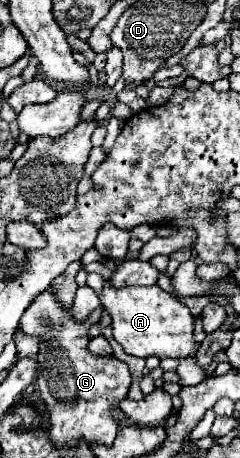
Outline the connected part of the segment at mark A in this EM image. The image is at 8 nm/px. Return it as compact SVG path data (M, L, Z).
M104 281L102 293L98 295L102 307L112 317L114 339L124 347L126 353L136 357L156 355L164 357L190 357L198 351L194 343L194 317L186 305L174 299L170 293L162 291L158 285L152 287L122 287L116 289L110 281Z

